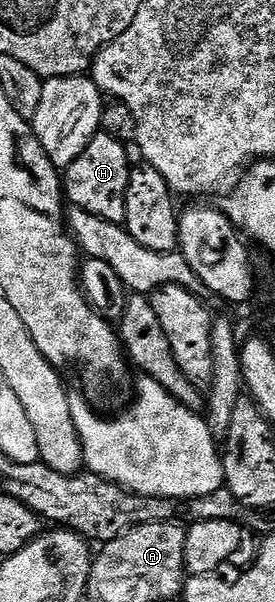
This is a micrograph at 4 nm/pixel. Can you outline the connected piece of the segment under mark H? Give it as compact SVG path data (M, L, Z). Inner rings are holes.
M98 133L89 140L85 152L65 168L63 189L65 198L74 209L93 212L110 222L120 224L127 221L127 189L133 167L126 159L126 148L119 139Z

